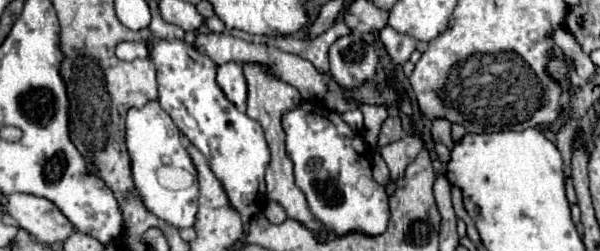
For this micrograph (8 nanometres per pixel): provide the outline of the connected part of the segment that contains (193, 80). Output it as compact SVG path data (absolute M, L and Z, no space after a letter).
M158 40L152 44L152 50L148 50L142 42L124 42L116 46L116 56L122 60L152 58L158 70L158 102L164 112L172 118L180 132L206 156L214 176L222 182L230 204L240 212L242 220L248 220L256 212L260 212L262 198L266 194L264 170L270 160L270 152L260 124L256 120L250 120L244 112L230 104L222 88L218 88L218 64L214 64L208 56L204 56L184 40Z

